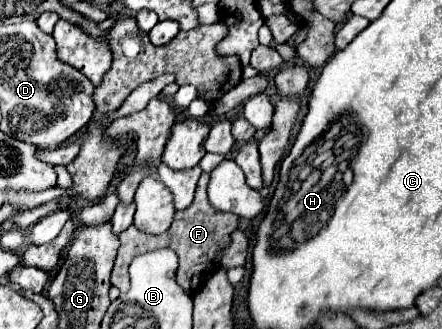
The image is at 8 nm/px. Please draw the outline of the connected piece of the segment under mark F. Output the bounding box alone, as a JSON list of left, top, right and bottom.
[111,174,239,294]

